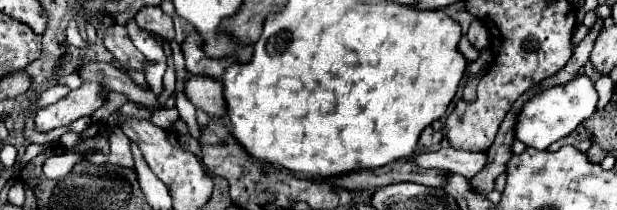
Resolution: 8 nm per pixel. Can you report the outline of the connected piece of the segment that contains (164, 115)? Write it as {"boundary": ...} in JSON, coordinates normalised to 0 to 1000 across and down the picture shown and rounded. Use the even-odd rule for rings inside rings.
{"boundary":[[[272,514],[272,524],[250,524],[246,552],[243,552],[243,581],[250,581],[253,600],[259,610],[272,610],[276,590],[282,590],[290,567],[290,533],[285,533],[282,514]]]}

